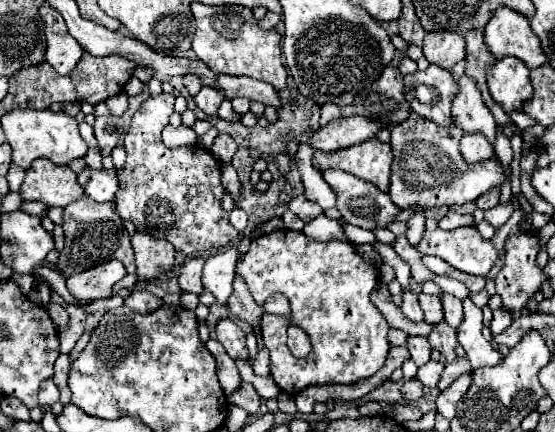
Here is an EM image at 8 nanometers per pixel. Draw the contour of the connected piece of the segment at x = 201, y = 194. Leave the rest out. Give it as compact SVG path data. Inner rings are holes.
M157 94L147 98L135 112L123 144L127 164L123 172L117 172L117 212L123 220L133 222L137 232L165 238L185 256L197 256L205 250L225 248L239 238L239 232L231 226L229 214L221 208L221 162L197 144L173 150L165 148L161 132L173 114L173 102L173 94Z

